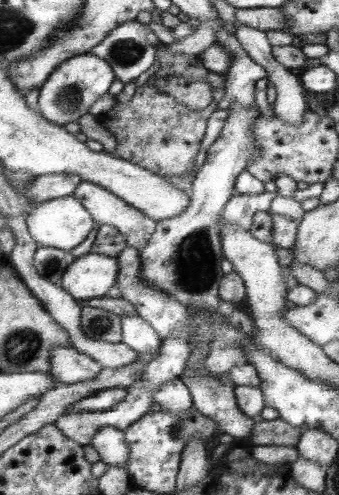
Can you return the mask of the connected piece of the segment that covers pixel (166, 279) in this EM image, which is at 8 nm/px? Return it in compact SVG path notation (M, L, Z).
M221 28L215 32L215 42L222 45L233 58L229 69L223 72L225 97L230 99L230 115L226 119L220 135L208 147L200 169L191 180L190 204L178 213L176 218L166 218L156 223L155 233L138 252L140 278L151 287L163 290L169 297L183 305L194 305L206 310L216 310L220 297L217 295L219 280L223 278L220 263L223 260L220 236L218 236L218 217L223 207L235 193L233 183L245 164L259 155L259 148L253 144L251 126L258 117L254 112L254 83L267 78L263 66L256 64L240 48L238 41Z

